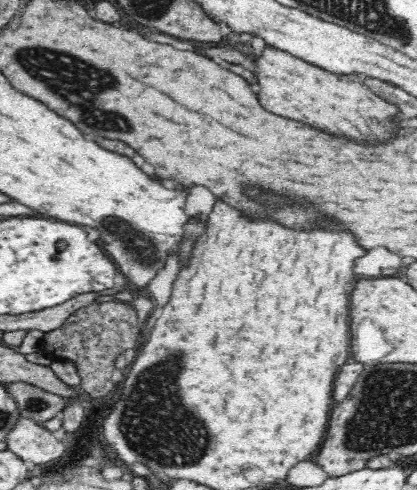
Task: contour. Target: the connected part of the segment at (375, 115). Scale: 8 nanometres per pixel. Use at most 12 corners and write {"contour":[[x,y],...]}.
{"contour":[[273,46],[253,58],[263,109],[353,141],[389,139],[397,106],[359,73]]}

